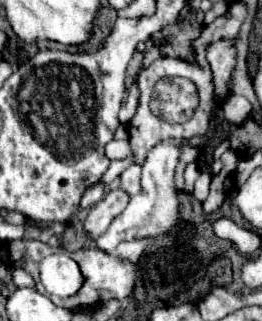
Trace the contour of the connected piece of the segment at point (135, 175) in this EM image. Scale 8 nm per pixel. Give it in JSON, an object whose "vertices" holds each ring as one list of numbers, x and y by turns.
{"vertices":[[131,164,123,174,121,174,121,188,127,194,137,194,139,192,139,178,141,178,141,166,139,164]]}

